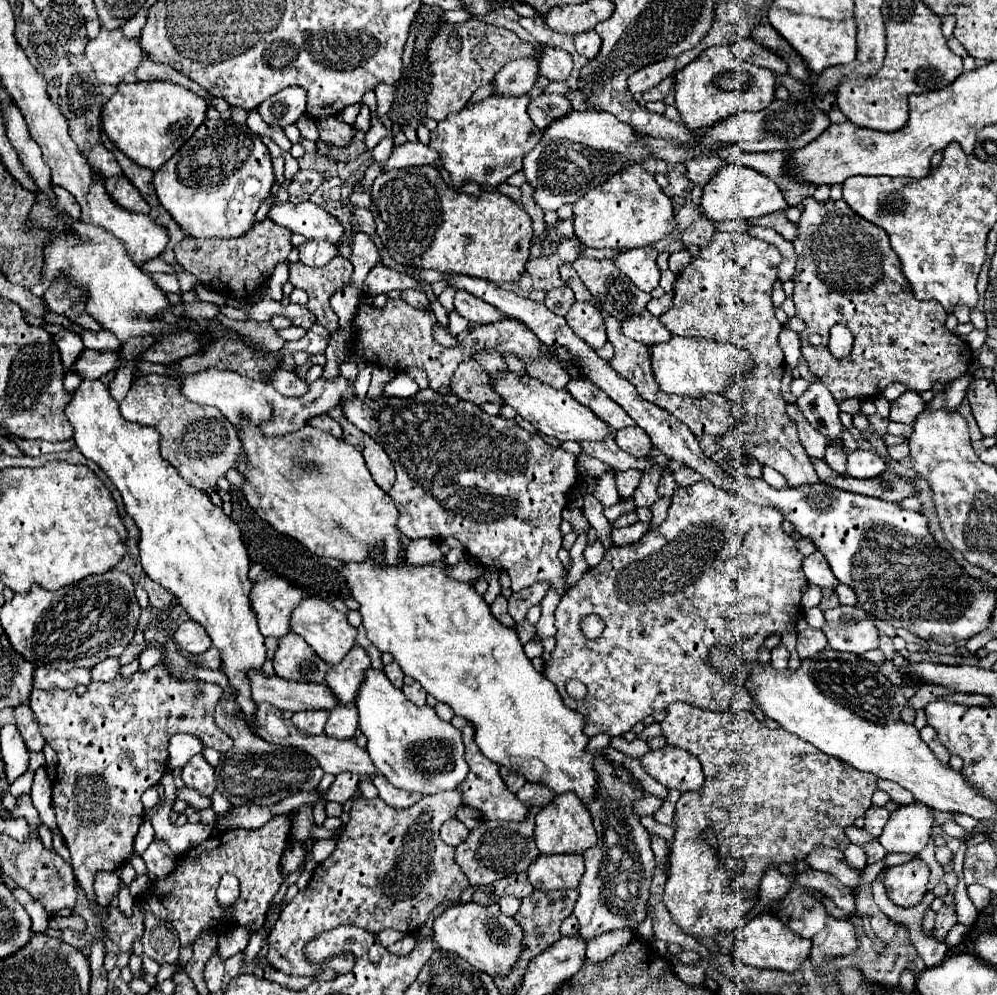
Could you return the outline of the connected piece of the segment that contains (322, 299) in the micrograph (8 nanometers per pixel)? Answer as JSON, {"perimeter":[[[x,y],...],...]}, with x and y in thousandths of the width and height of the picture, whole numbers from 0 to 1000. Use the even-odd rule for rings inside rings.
{"perimeter":[[[341,256],[325,268],[309,268],[305,264],[291,266],[291,284],[309,294],[311,315],[317,319],[317,325],[327,329],[331,335],[339,333],[339,319],[331,309],[331,298],[351,284],[353,274],[353,264]]]}

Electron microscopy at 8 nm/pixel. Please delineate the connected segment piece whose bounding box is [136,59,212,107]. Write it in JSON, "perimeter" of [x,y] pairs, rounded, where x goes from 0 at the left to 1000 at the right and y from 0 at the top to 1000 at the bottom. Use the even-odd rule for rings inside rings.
{"perimeter":[[[144,59],[144,61],[140,63],[140,67],[136,69],[136,75],[138,75],[138,79],[140,79],[140,81],[171,81],[171,83],[179,83],[179,85],[183,85],[183,87],[187,87],[187,89],[195,91],[197,95],[205,97],[205,99],[207,99],[207,104],[209,104],[209,108],[213,108],[213,104],[211,104],[211,99],[213,99],[213,97],[211,97],[211,93],[209,93],[207,89],[199,87],[199,83],[195,83],[195,81],[193,81],[193,79],[189,79],[187,75],[183,75],[183,73],[175,71],[171,65],[152,63],[150,59]]]}

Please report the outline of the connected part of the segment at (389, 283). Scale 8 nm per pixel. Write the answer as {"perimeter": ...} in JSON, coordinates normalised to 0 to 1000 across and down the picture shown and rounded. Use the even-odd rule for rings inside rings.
{"perimeter":[[[379,264],[371,274],[369,278],[365,280],[365,292],[369,296],[381,296],[381,294],[389,294],[393,290],[399,290],[399,292],[405,292],[405,290],[415,290],[423,293],[419,282],[407,278],[405,274],[399,274],[395,270],[389,270],[385,268],[383,264]]]}

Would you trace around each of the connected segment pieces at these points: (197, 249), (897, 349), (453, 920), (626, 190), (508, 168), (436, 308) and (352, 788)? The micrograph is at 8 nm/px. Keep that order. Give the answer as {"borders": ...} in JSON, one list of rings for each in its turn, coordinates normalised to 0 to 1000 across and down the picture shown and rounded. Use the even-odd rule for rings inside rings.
{"borders":[[[[267,218],[265,222],[257,224],[245,238],[225,242],[225,240],[193,240],[185,238],[175,254],[177,262],[193,274],[205,288],[225,296],[227,301],[239,301],[249,303],[255,298],[261,288],[271,280],[275,274],[275,268],[289,260],[293,252],[293,234],[287,232],[287,228],[279,228],[277,224],[271,224]]],[[[810,198],[804,204],[804,218],[798,224],[800,238],[796,242],[796,250],[800,256],[796,280],[796,307],[798,319],[802,319],[808,329],[802,335],[804,343],[804,357],[810,363],[812,373],[830,389],[835,399],[843,405],[847,401],[877,401],[885,397],[885,393],[895,385],[905,385],[919,395],[927,395],[935,389],[937,383],[953,385],[965,379],[975,361],[973,349],[949,331],[949,311],[937,303],[921,303],[915,296],[915,288],[905,276],[905,268],[901,264],[901,256],[897,256],[889,232],[881,226],[865,220],[857,214],[849,202],[835,202],[820,204],[818,200]],[[845,325],[857,337],[857,347],[851,359],[839,361],[830,351],[830,335],[832,331]]],[[[475,906],[449,912],[433,930],[435,946],[443,956],[465,962],[475,974],[489,978],[491,982],[508,982],[520,968],[526,956],[526,936],[516,922],[502,918],[499,910],[479,910]]],[[[644,166],[626,170],[576,204],[576,234],[578,240],[590,248],[640,250],[680,236],[680,232],[682,226],[676,218],[672,198]]],[[[489,97],[479,106],[467,106],[457,116],[447,118],[433,132],[431,150],[439,152],[445,168],[451,174],[455,190],[467,184],[502,186],[512,176],[524,170],[524,160],[536,150],[544,132],[534,124],[530,116],[532,99],[522,97]]],[[[437,298],[436,302],[431,306],[432,312],[435,314],[437,321],[440,325],[444,327],[444,329],[448,330],[450,327],[449,314],[445,311],[445,309],[441,306],[439,299]]],[[[341,777],[337,779],[337,785],[331,789],[327,797],[327,805],[337,805],[337,807],[347,807],[359,793],[359,783],[361,779],[357,777]]]]}

